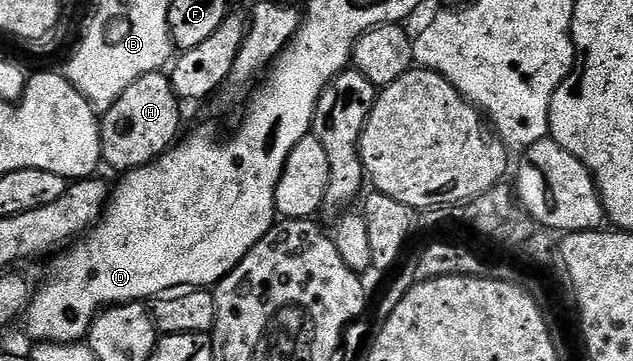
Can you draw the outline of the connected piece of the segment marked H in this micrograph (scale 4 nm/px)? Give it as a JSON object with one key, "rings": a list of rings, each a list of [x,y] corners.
{"rings":[[[165,73],[140,76],[140,80],[128,84],[120,100],[107,108],[100,118],[103,163],[118,170],[117,172],[135,170],[154,163],[175,145],[179,137],[178,129],[182,126],[181,108],[183,109],[180,100]]]}

